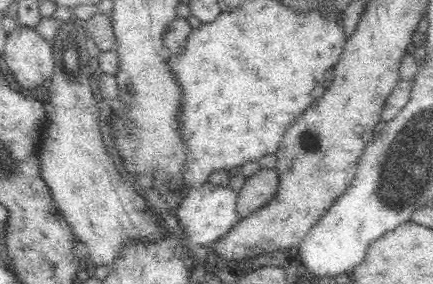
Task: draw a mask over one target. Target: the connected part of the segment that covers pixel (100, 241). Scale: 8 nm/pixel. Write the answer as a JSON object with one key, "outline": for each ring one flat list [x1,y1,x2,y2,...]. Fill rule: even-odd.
{"outline":[[74,16,72,19,73,23,69,23,66,35,60,33,58,35,60,39,50,43,54,62,47,96,47,99,52,101,51,104,48,104,50,107,48,112,51,126,41,143,41,174,43,178,45,177,46,183,51,189,57,208,71,225,74,235,88,246,89,257,92,262,97,267,104,265,108,267,117,257,120,243,126,237,130,237,130,235,133,235,133,237,138,237,138,235,149,235,149,237,152,237,152,235,158,233,158,226,156,226,156,222,152,220,152,216,148,212,140,212,142,205,144,205,144,198,136,192,136,189,127,180,120,177,120,173,113,164,112,157,102,143,97,124,98,116,102,111,96,106,96,100,94,100,92,88,90,88,90,74,92,70,88,64,91,59,86,46,88,34,83,28,76,27,76,30,70,31,73,24,76,23],[68,35,70,35,69,39,71,42,76,44,78,51,78,73,74,73,74,75,66,71,63,61,62,49,64,49,64,43,68,43]]}

